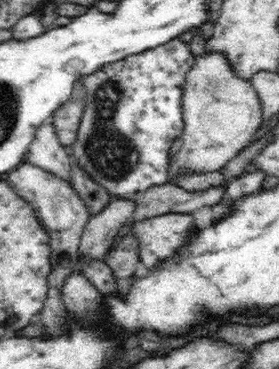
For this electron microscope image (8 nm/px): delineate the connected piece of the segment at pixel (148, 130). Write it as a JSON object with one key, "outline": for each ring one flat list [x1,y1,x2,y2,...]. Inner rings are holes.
{"outline":[[175,39,81,76,87,99,77,138,69,147,76,164,105,188,112,199,131,199,138,192,167,183,169,152,182,131,182,88,193,63,189,46]]}

